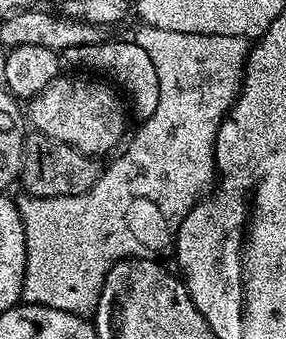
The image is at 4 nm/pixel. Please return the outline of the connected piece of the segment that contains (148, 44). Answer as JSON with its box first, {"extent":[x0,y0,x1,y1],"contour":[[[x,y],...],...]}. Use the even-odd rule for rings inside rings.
{"extent":[20,24,251,317],"contour":[[[149,24],[140,25],[138,31],[133,35],[133,41],[143,49],[148,55],[151,63],[155,67],[157,73],[157,81],[159,82],[159,100],[155,110],[150,117],[144,119],[139,125],[140,128],[132,135],[132,140],[137,144],[137,152],[135,152],[135,166],[137,166],[137,198],[131,194],[131,184],[127,180],[121,180],[119,176],[115,178],[110,165],[106,165],[101,176],[96,180],[94,186],[83,194],[71,195],[68,198],[43,198],[42,196],[26,195],[25,201],[20,201],[21,209],[21,225],[25,231],[25,277],[21,283],[21,300],[26,304],[38,304],[39,306],[47,306],[55,310],[67,310],[76,316],[92,317],[97,311],[97,301],[101,297],[100,289],[105,276],[108,274],[110,265],[104,264],[104,260],[109,254],[115,254],[116,259],[128,259],[133,255],[136,259],[156,259],[161,258],[165,252],[169,253],[174,249],[177,241],[177,232],[182,224],[183,218],[201,202],[203,195],[206,195],[211,189],[210,186],[216,181],[216,160],[214,158],[214,142],[217,141],[217,132],[222,124],[229,109],[232,107],[233,101],[236,100],[237,94],[241,88],[241,78],[244,75],[245,61],[248,60],[248,54],[251,47],[250,41],[243,36],[237,35],[205,35],[205,34],[183,34],[181,31],[159,30]],[[81,224],[85,224],[85,228],[89,232],[93,232],[93,238],[89,238],[85,234],[85,228]]]}

